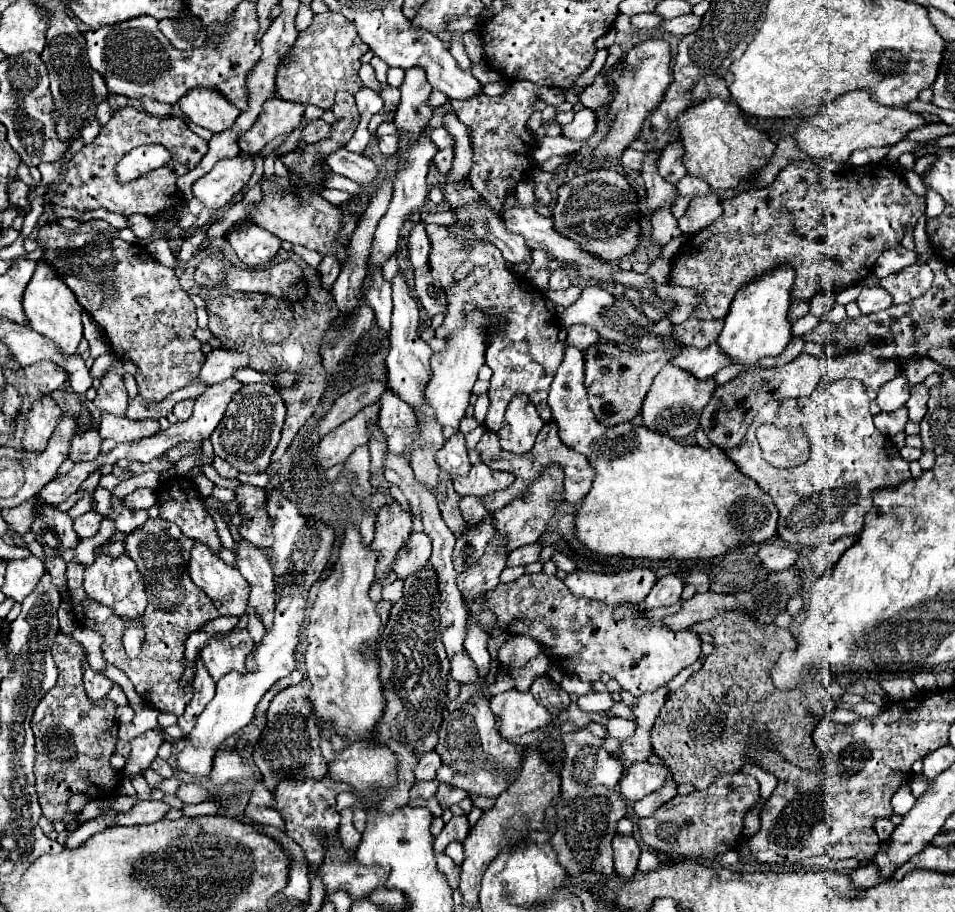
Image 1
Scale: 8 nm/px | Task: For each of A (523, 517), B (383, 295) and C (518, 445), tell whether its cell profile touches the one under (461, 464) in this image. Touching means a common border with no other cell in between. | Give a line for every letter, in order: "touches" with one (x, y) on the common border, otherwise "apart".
A: apart
B: apart
C: apart

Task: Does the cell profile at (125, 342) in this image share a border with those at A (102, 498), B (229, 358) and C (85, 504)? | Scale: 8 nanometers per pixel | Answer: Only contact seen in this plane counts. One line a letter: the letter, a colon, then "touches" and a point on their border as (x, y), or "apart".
A: apart
B: touches (200, 367)
C: apart

